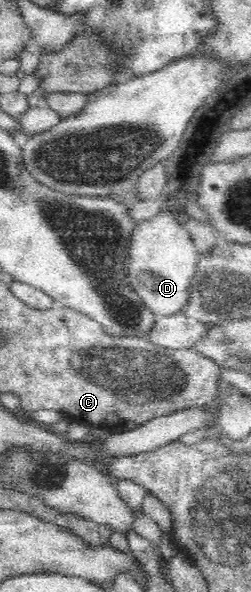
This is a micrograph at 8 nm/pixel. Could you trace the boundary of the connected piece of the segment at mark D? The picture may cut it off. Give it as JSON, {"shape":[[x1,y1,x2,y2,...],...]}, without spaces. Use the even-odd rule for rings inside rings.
{"shape":[[166,209,135,227,127,251,125,272,131,288,139,294,151,313,156,317,171,317,171,315,181,314,183,307,188,304,191,279,202,257,188,229,169,209]]}

